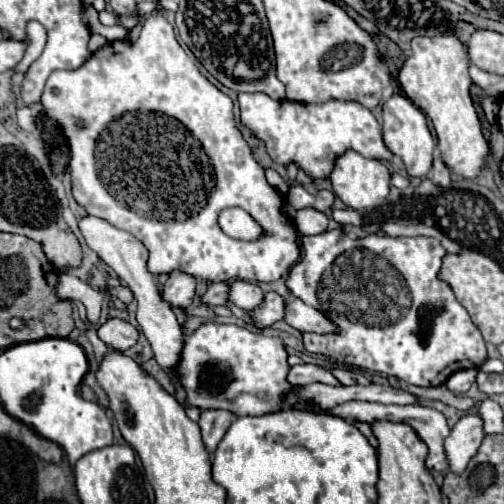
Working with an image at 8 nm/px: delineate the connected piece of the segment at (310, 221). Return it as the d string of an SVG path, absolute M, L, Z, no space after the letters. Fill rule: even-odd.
M307 207L307 209L297 211L295 225L301 235L319 235L327 229L327 217L321 211Z

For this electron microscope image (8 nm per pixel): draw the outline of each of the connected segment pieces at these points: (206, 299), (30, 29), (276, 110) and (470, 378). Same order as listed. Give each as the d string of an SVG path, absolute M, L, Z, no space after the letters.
M213 283L207 287L203 295L203 303L207 305L225 305L229 301L229 285L227 283Z
M29 21L27 23L27 39L29 39L29 47L25 51L25 57L15 67L15 71L19 71L19 73L25 73L29 69L29 65L43 53L47 35L45 35L45 29L43 29L43 25L39 21Z
M263 93L239 95L241 123L265 141L267 151L275 163L295 163L309 177L327 177L333 161L347 149L359 151L371 159L391 159L393 153L383 145L381 129L369 109L353 101L327 101L325 105L309 105L295 101L273 101Z
M475 369L457 371L457 373L453 373L453 375L445 381L445 387L447 387L449 391L453 391L453 393L465 393L465 391L473 385L475 373L477 373Z

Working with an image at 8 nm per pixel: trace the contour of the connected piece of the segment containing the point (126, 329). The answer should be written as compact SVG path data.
M109 319L99 327L97 333L107 343L107 347L117 349L117 351L127 351L139 339L137 327L133 327L125 319Z

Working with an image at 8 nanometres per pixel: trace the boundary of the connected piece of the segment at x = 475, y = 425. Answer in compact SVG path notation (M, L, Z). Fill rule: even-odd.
M467 413L457 421L457 425L451 429L451 435L445 439L449 469L453 469L453 473L461 473L461 469L465 469L473 453L477 453L483 437L485 431L481 415Z

